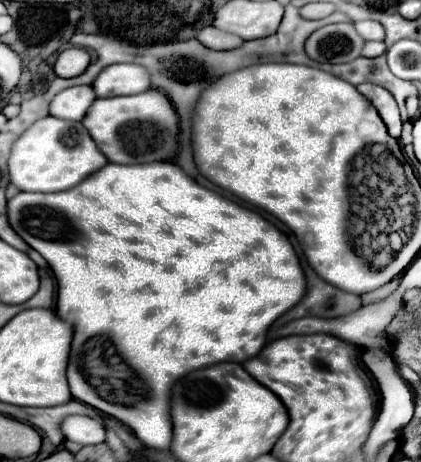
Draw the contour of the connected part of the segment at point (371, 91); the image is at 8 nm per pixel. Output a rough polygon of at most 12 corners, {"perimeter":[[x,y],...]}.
{"perimeter":[[377,84],[357,90],[377,108],[389,134],[401,136],[395,98]]}

